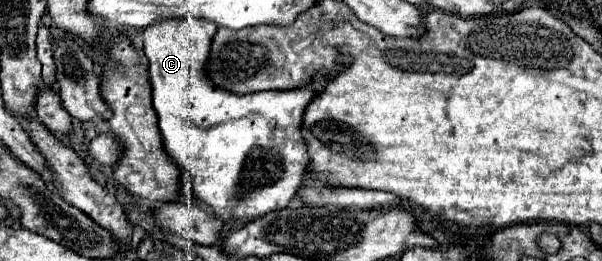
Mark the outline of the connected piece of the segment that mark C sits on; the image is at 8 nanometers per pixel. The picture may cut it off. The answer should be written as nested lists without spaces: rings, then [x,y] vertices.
[[[169,18],[169,22],[153,22],[153,26],[143,30],[143,52],[149,60],[153,108],[159,116],[163,150],[185,174],[181,176],[183,192],[189,198],[211,206],[213,216],[221,220],[253,222],[273,210],[285,208],[297,194],[303,182],[301,172],[309,164],[305,142],[299,132],[301,116],[305,104],[323,88],[323,82],[313,82],[299,90],[269,90],[251,96],[215,90],[215,86],[205,78],[205,60],[215,32],[217,26],[203,18]]]

